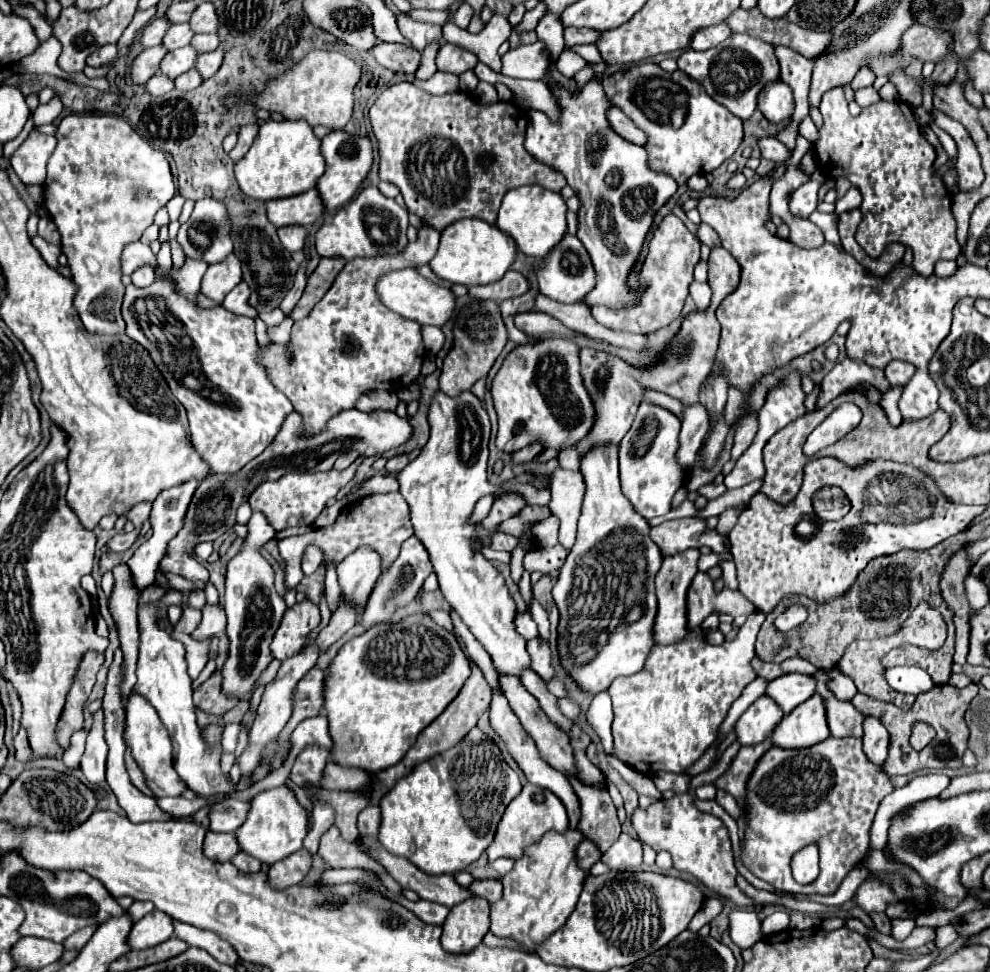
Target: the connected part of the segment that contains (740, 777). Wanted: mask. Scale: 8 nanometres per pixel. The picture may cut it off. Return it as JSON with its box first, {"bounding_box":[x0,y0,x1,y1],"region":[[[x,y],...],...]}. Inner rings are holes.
{"bounding_box":[713,739,771,799],"region":[[[765,739],[757,745],[749,745],[749,747],[741,747],[739,753],[733,757],[729,769],[713,783],[717,789],[723,789],[727,793],[731,793],[735,799],[745,799],[745,781],[749,779],[755,763],[759,761],[759,757],[771,747],[771,739]]]}

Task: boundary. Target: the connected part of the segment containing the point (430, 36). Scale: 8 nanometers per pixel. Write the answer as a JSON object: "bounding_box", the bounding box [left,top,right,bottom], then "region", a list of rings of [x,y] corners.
{"bounding_box":[397,15,445,51],"region":[[[399,15],[397,17],[397,25],[399,25],[399,31],[405,35],[405,39],[417,49],[417,51],[423,51],[429,43],[437,41],[439,45],[445,43],[443,39],[443,31],[439,25],[429,25],[429,23],[417,23],[413,19],[409,19],[407,15]]]}

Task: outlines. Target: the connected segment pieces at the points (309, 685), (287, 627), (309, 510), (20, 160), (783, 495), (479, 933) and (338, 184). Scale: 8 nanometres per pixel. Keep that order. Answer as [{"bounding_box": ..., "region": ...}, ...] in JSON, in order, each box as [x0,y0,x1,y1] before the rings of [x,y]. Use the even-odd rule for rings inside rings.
[{"bounding_box":[278,669,323,744],"region":[[[311,669],[293,691],[293,715],[285,725],[283,733],[278,735],[279,743],[284,744],[291,737],[299,721],[321,715],[321,707],[323,707],[323,671]]]},{"bounding_box":[271,599,321,661],"region":[[[309,599],[289,607],[285,611],[283,621],[281,621],[279,629],[275,631],[275,637],[271,643],[273,657],[283,661],[283,659],[297,655],[301,651],[301,647],[305,645],[309,631],[313,631],[319,625],[319,621],[321,621],[319,607],[315,603],[311,603]]]},{"bounding_box":[249,455,363,531],"region":[[[360,455],[345,471],[325,471],[325,473],[287,473],[285,477],[277,479],[277,481],[265,481],[261,483],[253,495],[249,495],[249,505],[251,509],[257,509],[257,511],[263,511],[269,525],[275,529],[275,531],[281,531],[285,527],[291,527],[291,525],[313,525],[315,517],[323,511],[327,499],[335,497],[337,491],[347,485],[357,467],[361,465],[363,456]]]},{"bounding_box":[11,127,55,183],"region":[[[37,127],[31,129],[27,139],[11,157],[11,167],[23,183],[43,183],[45,165],[55,149],[55,137],[39,133]]]},{"bounding_box":[761,435,809,503],"region":[[[775,435],[769,439],[769,443],[763,449],[763,459],[765,459],[765,479],[761,493],[767,497],[779,501],[779,503],[789,503],[803,479],[803,467],[809,463],[809,459],[803,455],[803,441],[801,437],[783,441],[775,447]]]},{"bounding_box":[441,897,489,955],"region":[[[483,897],[467,899],[451,909],[443,923],[441,947],[461,955],[473,951],[489,931],[489,901]]]},{"bounding_box":[315,131,373,215],"region":[[[331,131],[329,135],[325,135],[321,139],[321,155],[325,157],[327,169],[325,169],[325,175],[321,175],[321,179],[317,181],[315,189],[323,201],[325,215],[329,215],[353,199],[353,195],[357,193],[357,187],[361,185],[361,181],[365,179],[365,175],[371,169],[373,149],[371,149],[371,141],[367,137],[349,135],[345,131]]]}]

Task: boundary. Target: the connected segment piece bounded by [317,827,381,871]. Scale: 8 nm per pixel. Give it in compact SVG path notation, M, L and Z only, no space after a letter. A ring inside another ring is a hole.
M331 827L319 843L317 855L329 865L329 867L363 867L371 871L379 871L381 865L369 861L357 847L355 843L347 843L341 839L337 827Z

